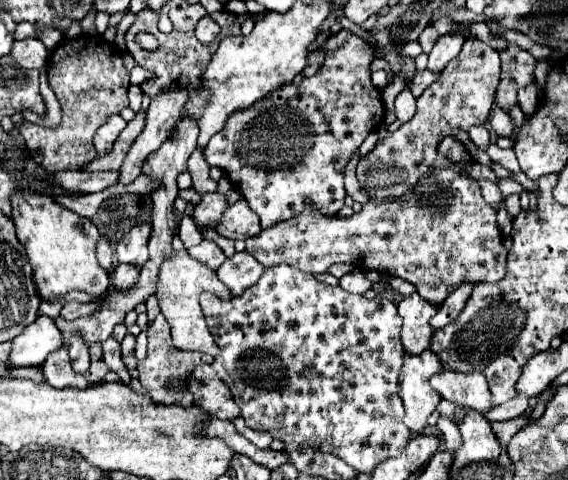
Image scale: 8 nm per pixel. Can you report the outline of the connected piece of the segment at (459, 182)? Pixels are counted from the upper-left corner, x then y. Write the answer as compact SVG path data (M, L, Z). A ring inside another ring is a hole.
M435 169L433 175L425 175L419 185L405 195L383 201L367 201L359 213L349 219L333 215L323 217L319 211L307 207L299 217L275 223L263 229L259 235L247 239L247 253L261 265L271 267L277 263L291 263L305 273L327 273L335 263L349 263L355 269L375 269L383 275L395 275L415 285L417 293L435 303L437 307L445 297L463 283L489 281L495 283L505 275L507 249L503 247L503 235L497 225L497 211L483 199L481 187L475 179L465 177L453 169Z

